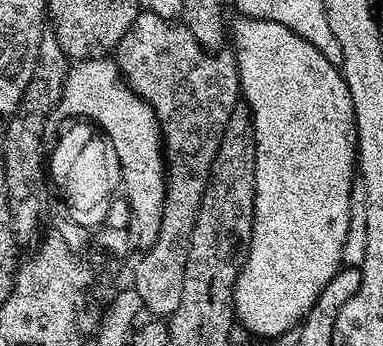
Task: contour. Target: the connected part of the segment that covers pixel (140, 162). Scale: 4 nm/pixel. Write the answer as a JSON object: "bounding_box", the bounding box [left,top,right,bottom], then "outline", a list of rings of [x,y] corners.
{"bounding_box":[56,56,167,243],"outline":[[[108,56],[81,59],[70,68],[56,112],[70,113],[68,116],[73,119],[88,119],[100,132],[102,129],[109,136],[117,152],[116,164],[121,171],[123,197],[125,193],[127,207],[136,210],[135,215],[140,221],[136,230],[144,234],[146,242],[152,243],[159,231],[167,180],[161,125],[153,107],[127,84],[116,60],[109,58],[108,61],[105,57]]]}

